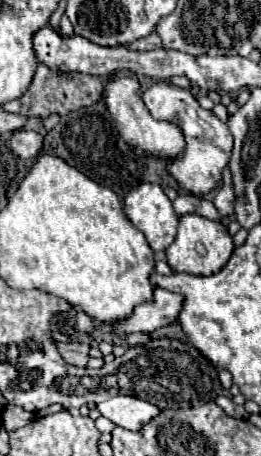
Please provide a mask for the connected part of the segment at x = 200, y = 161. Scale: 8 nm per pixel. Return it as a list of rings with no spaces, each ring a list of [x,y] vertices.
[[[158,82],[158,84],[150,86],[142,94],[142,100],[144,100],[144,104],[150,110],[150,114],[152,114],[154,120],[164,120],[164,122],[178,124],[180,130],[182,130],[182,134],[184,134],[184,140],[186,140],[184,150],[178,156],[166,160],[166,172],[186,192],[190,192],[194,196],[208,194],[208,186],[214,188],[222,180],[224,164],[228,164],[228,160],[230,160],[232,134],[230,134],[228,124],[222,122],[222,120],[218,120],[212,110],[200,108],[200,104],[190,94],[190,90],[172,86],[168,82]]]

